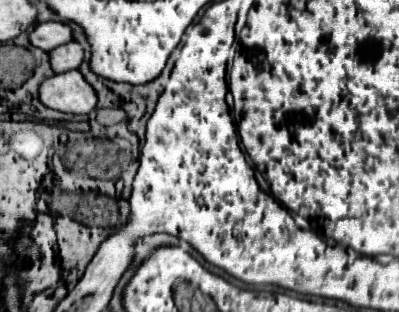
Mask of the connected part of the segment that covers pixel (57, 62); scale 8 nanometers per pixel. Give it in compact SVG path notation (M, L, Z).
M66 42L60 48L50 50L48 56L50 56L52 70L58 74L58 72L66 72L66 70L78 68L80 62L82 62L84 50L82 50L82 46L78 42Z

